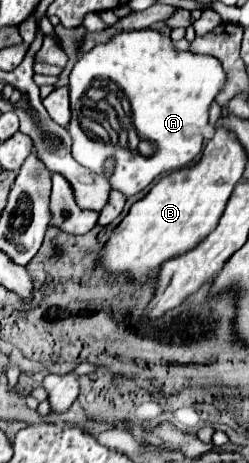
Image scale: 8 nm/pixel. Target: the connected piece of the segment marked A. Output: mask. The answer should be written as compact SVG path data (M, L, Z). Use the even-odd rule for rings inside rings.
M158 31L120 33L112 41L96 45L92 51L84 53L69 75L72 121L68 131L74 141L72 155L78 159L78 163L96 173L102 171L104 161L114 159L116 167L110 183L126 197L132 197L148 187L158 175L182 169L202 151L202 129L208 123L208 107L224 83L224 69L220 61L210 55L194 55L190 51L178 53L172 47L172 39L168 35L160 35ZM96 79L114 81L126 93L138 137L154 145L154 153L150 157L144 157L129 147L90 138L82 129L79 120L82 108L80 99Z

